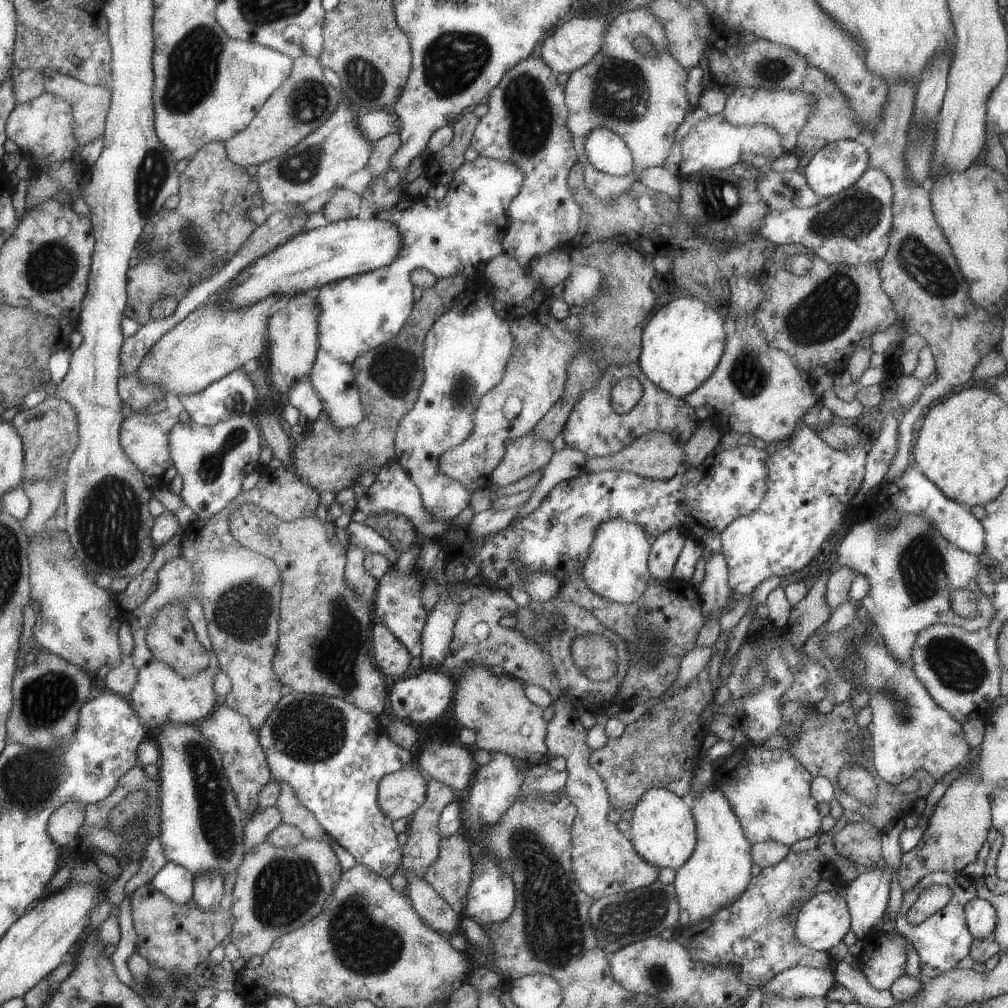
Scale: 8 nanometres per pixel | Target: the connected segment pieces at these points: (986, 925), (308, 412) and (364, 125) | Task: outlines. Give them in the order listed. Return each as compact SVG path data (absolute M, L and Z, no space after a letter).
M975 897L965 903L964 921L973 938L990 939L996 920L997 912L990 902Z
M308 376L299 379L287 394L287 404L299 412L297 424L303 428L323 412L321 401L311 388Z
M391 109L359 113L356 125L362 135L371 143L389 133L397 133L400 129L399 117Z

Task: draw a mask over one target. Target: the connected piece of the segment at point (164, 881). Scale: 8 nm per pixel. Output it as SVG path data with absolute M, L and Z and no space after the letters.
M167 861L151 878L150 882L175 904L183 904L192 896L193 877L180 864Z

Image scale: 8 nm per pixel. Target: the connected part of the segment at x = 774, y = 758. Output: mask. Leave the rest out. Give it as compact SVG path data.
M745 743L738 746L728 757L727 764L723 762L723 768L715 769L715 774L729 774L729 780L721 784L721 792L730 803L735 816L741 822L742 831L746 839L753 843L761 843L765 840L777 841L790 846L793 842L809 838L814 834L820 834L821 814L816 810L816 800L810 793L810 772L784 748L770 749L761 745Z

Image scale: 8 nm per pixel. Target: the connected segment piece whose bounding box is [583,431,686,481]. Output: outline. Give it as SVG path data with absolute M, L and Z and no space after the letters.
M659 431L650 432L638 436L633 443L614 455L586 458L583 468L590 473L613 469L641 475L651 480L666 481L673 478L677 468L683 464L683 458L686 458L684 446L685 444L680 443L679 440L673 440L670 434Z

